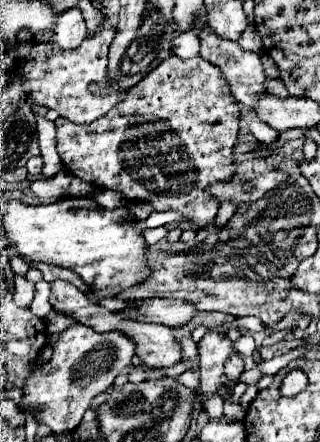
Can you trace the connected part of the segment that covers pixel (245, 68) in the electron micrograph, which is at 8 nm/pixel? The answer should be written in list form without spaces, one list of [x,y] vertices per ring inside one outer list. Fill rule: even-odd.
[[[202,28],[202,30],[196,30],[196,36],[200,38],[200,56],[204,60],[210,60],[212,64],[216,64],[224,76],[224,80],[228,82],[230,86],[230,92],[232,96],[246,104],[248,108],[252,108],[254,100],[258,94],[264,94],[264,70],[262,70],[262,64],[260,64],[260,56],[256,52],[248,52],[248,50],[242,50],[236,42],[232,40],[224,40],[220,36],[216,36],[214,32],[210,32],[208,28]]]

